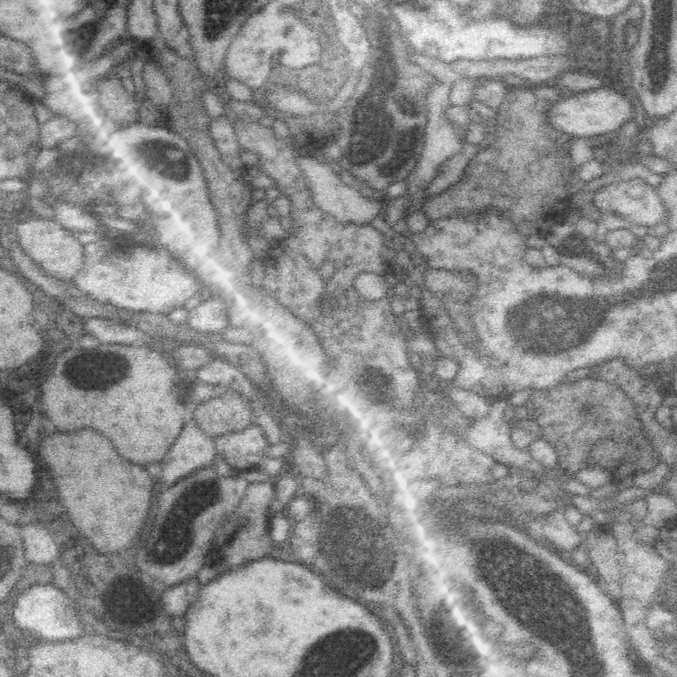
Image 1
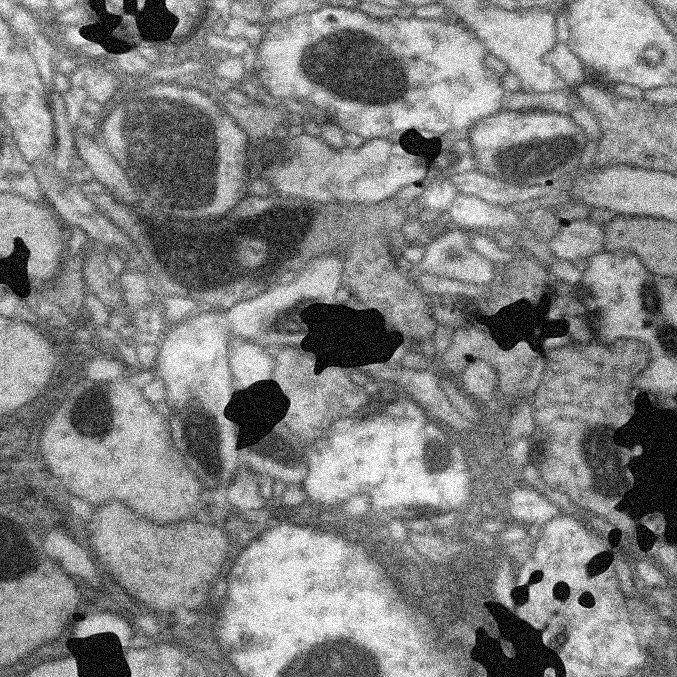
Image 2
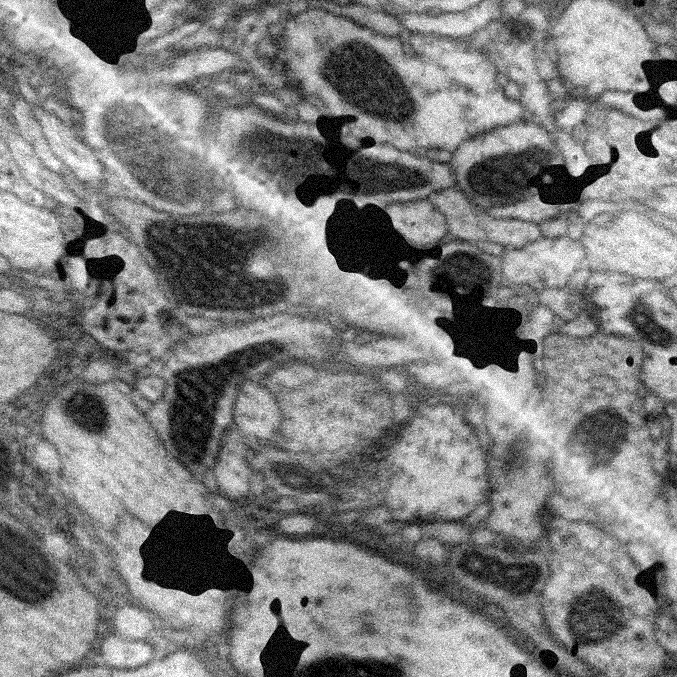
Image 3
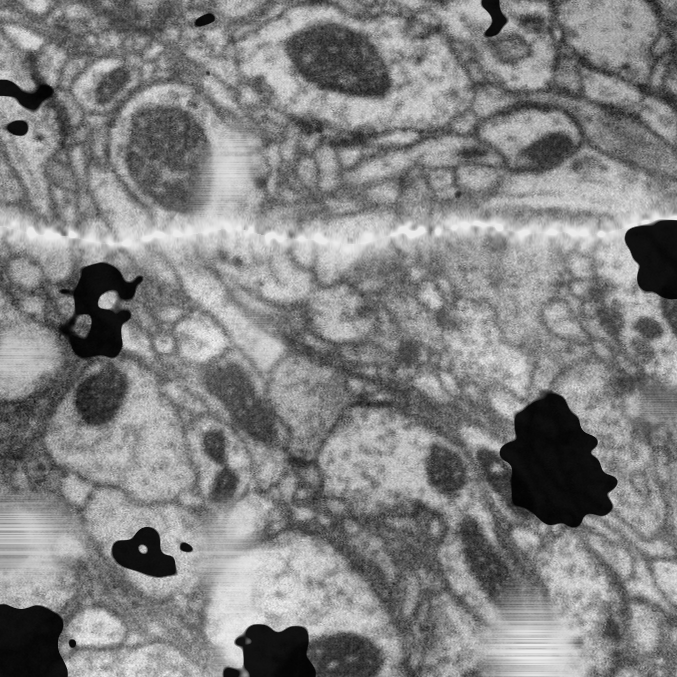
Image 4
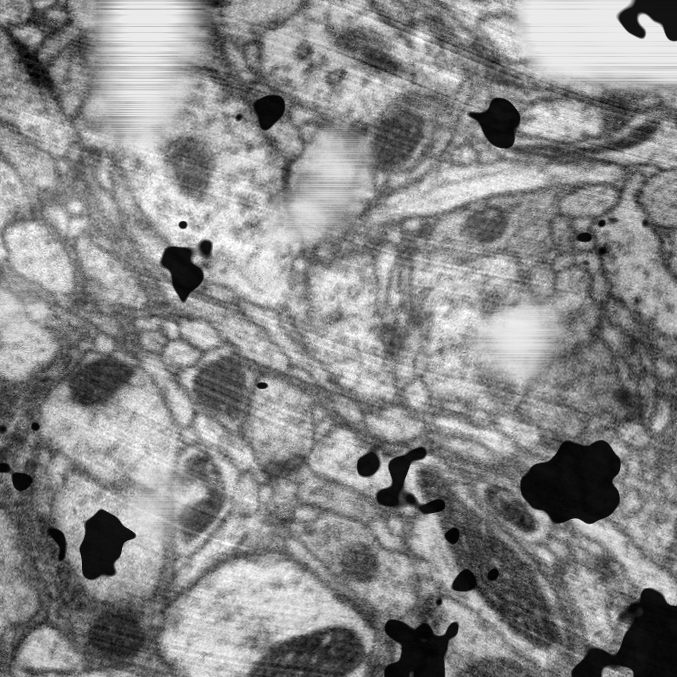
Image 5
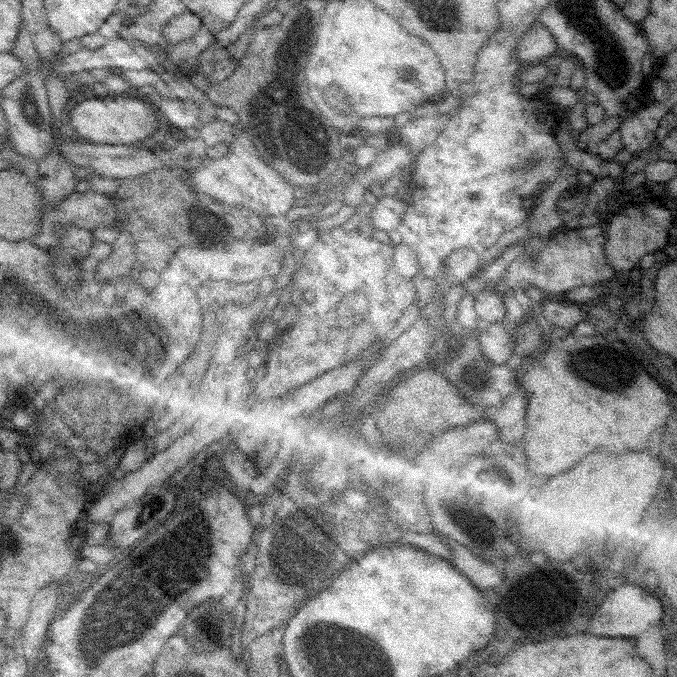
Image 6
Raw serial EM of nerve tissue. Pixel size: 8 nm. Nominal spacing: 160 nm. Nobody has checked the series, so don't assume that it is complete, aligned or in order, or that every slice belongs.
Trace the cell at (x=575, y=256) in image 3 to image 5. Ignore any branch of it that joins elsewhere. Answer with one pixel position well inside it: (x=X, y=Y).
(x=593, y=201)

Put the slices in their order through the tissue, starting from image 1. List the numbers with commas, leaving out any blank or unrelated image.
1, 6, 5, 4, 2, 3

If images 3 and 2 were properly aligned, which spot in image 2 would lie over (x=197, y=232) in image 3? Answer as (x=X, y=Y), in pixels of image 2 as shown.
(x=193, y=225)

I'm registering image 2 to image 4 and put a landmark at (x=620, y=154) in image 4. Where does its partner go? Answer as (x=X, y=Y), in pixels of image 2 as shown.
(x=630, y=154)

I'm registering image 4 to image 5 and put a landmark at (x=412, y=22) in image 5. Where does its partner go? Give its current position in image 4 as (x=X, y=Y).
(x=388, y=28)

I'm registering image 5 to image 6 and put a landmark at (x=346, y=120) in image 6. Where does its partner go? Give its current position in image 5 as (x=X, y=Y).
(x=349, y=111)

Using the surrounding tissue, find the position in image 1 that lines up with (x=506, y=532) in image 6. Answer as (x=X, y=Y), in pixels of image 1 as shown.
(x=172, y=541)

